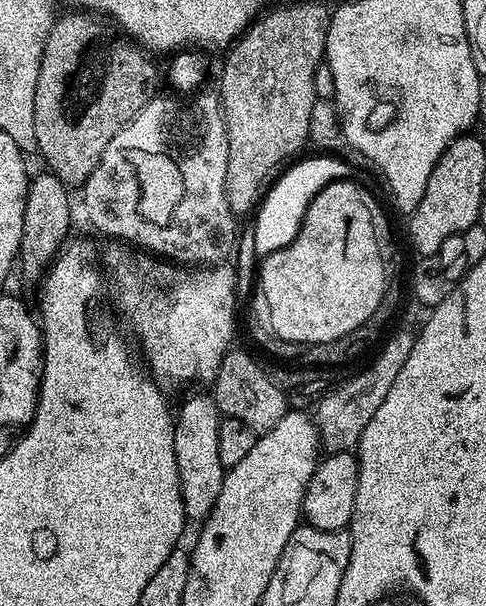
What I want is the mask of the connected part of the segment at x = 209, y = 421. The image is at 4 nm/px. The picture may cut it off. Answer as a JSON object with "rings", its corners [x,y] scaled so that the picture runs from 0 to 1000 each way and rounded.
{"rings":[[[438,652],[391,653],[374,667],[374,675],[364,675],[362,691],[358,695],[358,748],[366,757],[366,794],[374,810],[374,833],[383,843],[385,860],[405,861],[422,860],[440,838],[444,822],[457,807],[457,789],[461,774],[453,762],[453,736],[449,734],[449,695],[453,682],[449,667]]]}

